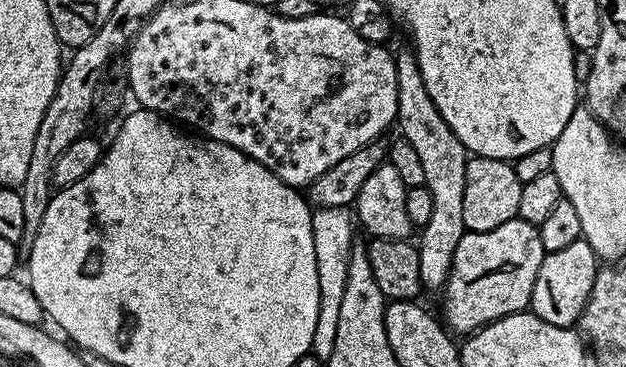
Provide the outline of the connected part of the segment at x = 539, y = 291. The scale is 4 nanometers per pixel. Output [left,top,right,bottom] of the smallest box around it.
[529,239,599,328]

